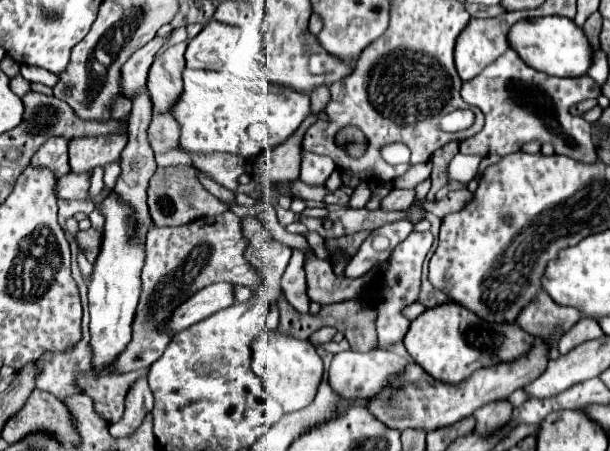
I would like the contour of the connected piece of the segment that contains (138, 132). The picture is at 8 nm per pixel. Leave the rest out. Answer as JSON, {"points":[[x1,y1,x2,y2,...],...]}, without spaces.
{"points":[[148,93,132,99,132,113,130,113,130,123,128,123,128,145,124,147,122,151,122,157,120,157,120,177,116,179,116,189,118,193,122,193,122,201,126,201,138,217,138,241,146,243,146,233,150,231,150,213,146,209,146,185,150,181,150,177,154,175,154,169,156,169,156,161,154,161,154,151,150,149,150,143,146,141,146,129,150,125,150,119,152,119,152,103,150,103,150,97]]}

